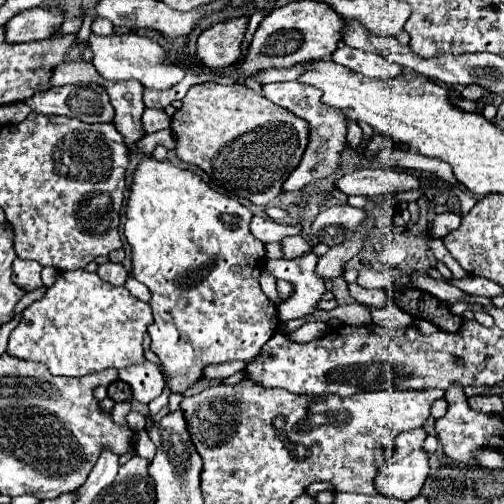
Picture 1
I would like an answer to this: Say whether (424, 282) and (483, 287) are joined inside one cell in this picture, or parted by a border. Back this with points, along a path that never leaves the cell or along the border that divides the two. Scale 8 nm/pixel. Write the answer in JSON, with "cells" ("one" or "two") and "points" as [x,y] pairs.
{"cells":"two","points":[[451,281],[454,285],[456,285],[456,287],[459,287],[460,289],[462,289],[462,291],[465,291],[466,293],[469,293],[473,296]]}

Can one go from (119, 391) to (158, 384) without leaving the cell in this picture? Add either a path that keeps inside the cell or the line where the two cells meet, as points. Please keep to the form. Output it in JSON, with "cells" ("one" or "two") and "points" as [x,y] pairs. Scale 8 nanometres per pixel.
{"cells":"two","points":[[118,380],[124,381],[124,383],[127,383],[132,388],[133,398]]}

